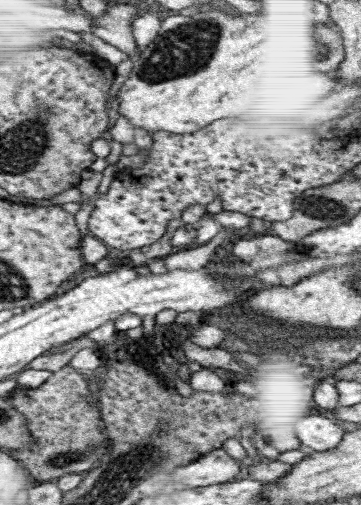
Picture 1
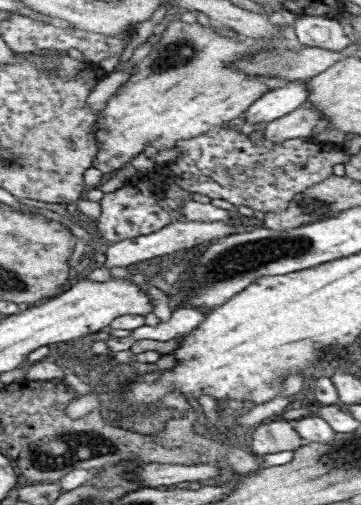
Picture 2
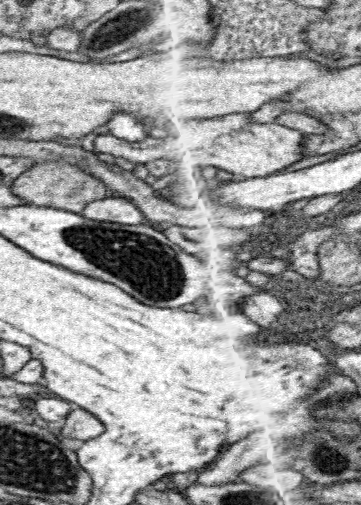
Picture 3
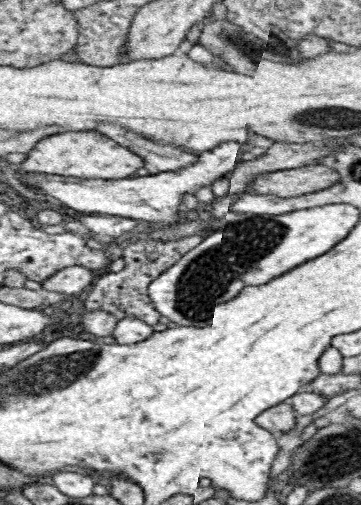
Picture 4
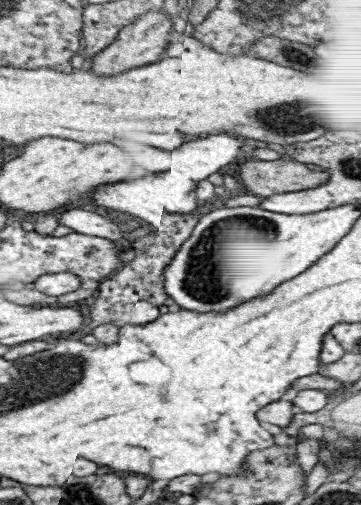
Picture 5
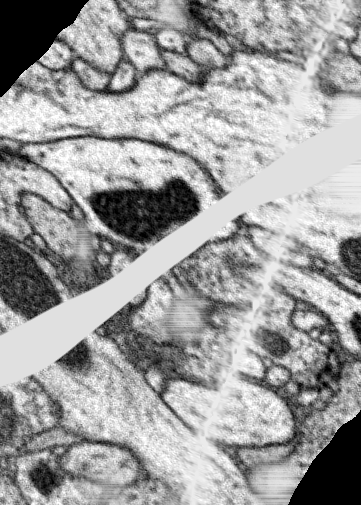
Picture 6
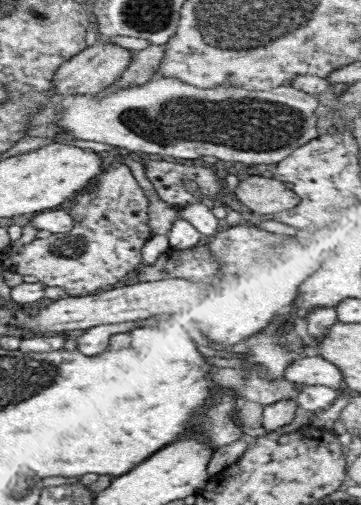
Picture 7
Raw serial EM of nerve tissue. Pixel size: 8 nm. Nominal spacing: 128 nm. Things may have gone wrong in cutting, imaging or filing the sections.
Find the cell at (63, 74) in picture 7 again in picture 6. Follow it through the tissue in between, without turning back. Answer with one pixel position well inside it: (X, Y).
(108, 463)

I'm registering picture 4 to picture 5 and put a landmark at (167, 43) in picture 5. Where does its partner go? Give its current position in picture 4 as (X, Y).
(168, 42)

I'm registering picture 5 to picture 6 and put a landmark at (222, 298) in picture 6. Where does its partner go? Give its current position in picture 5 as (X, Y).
(138, 269)

